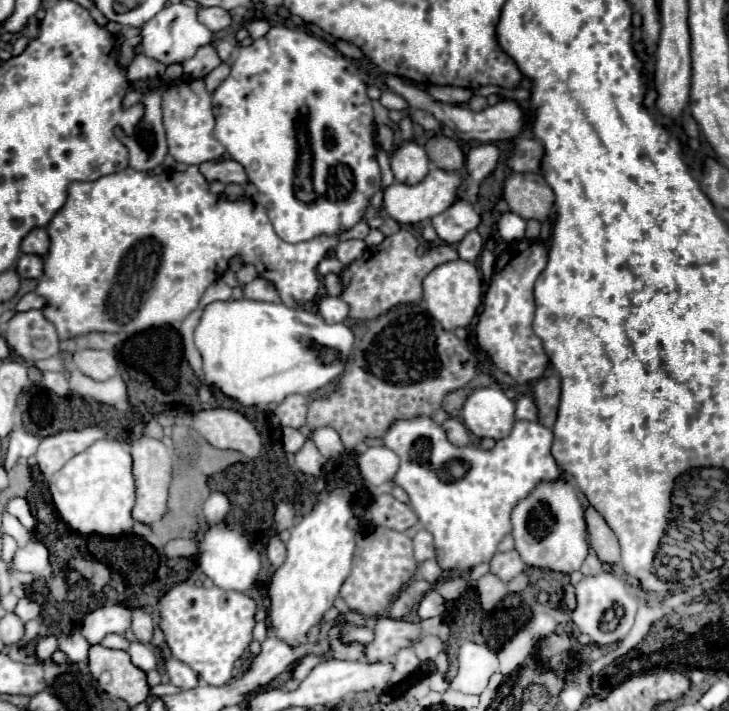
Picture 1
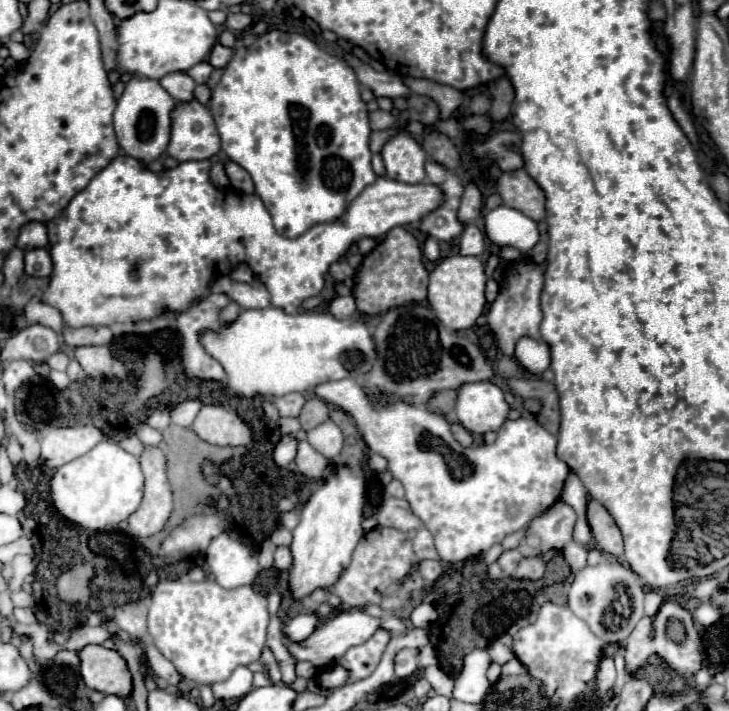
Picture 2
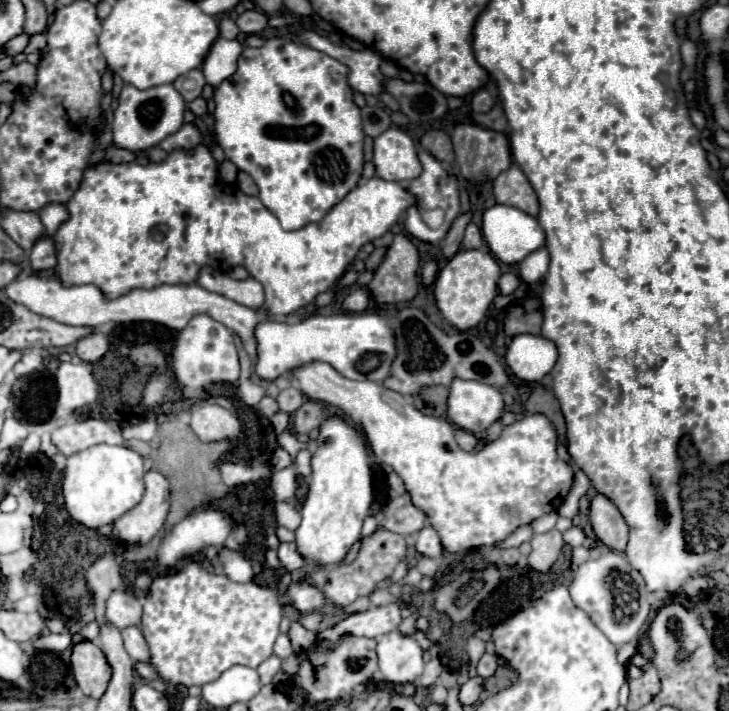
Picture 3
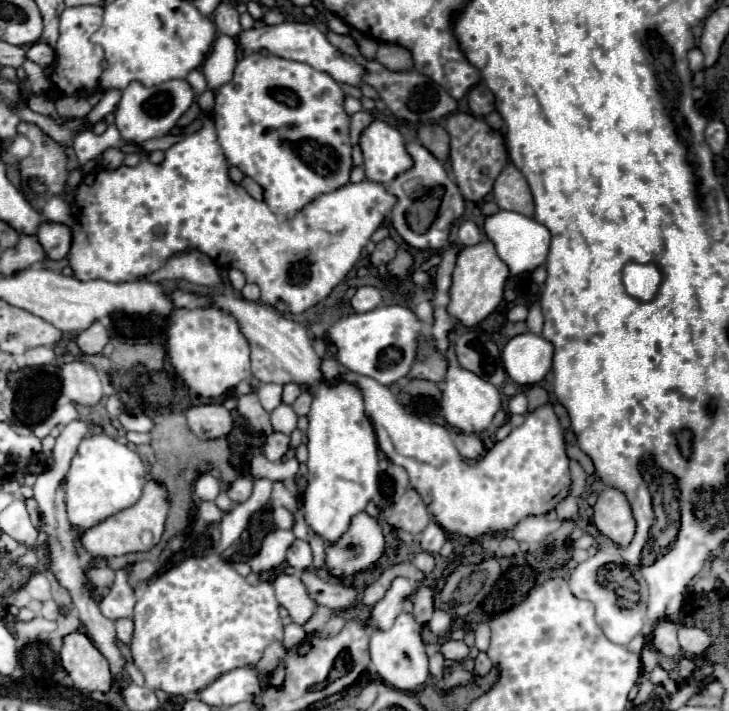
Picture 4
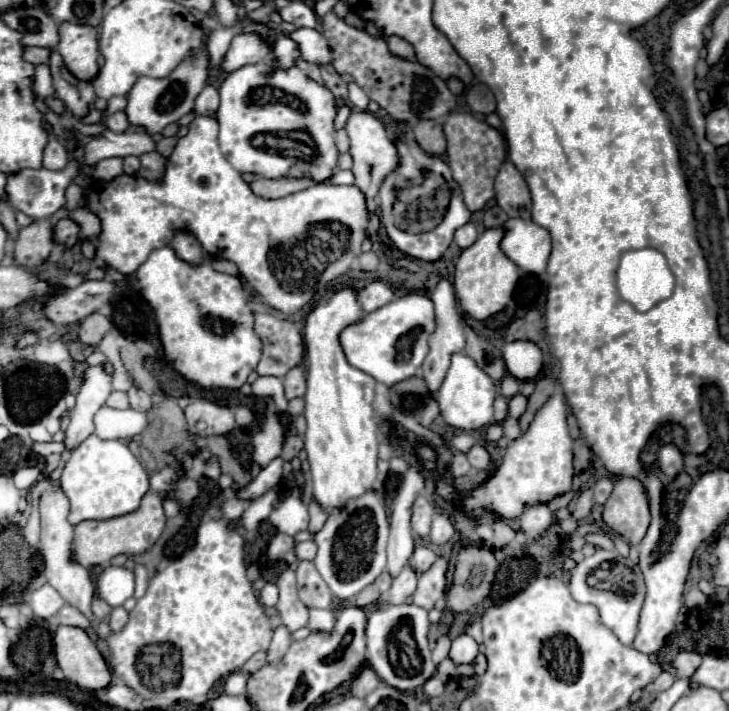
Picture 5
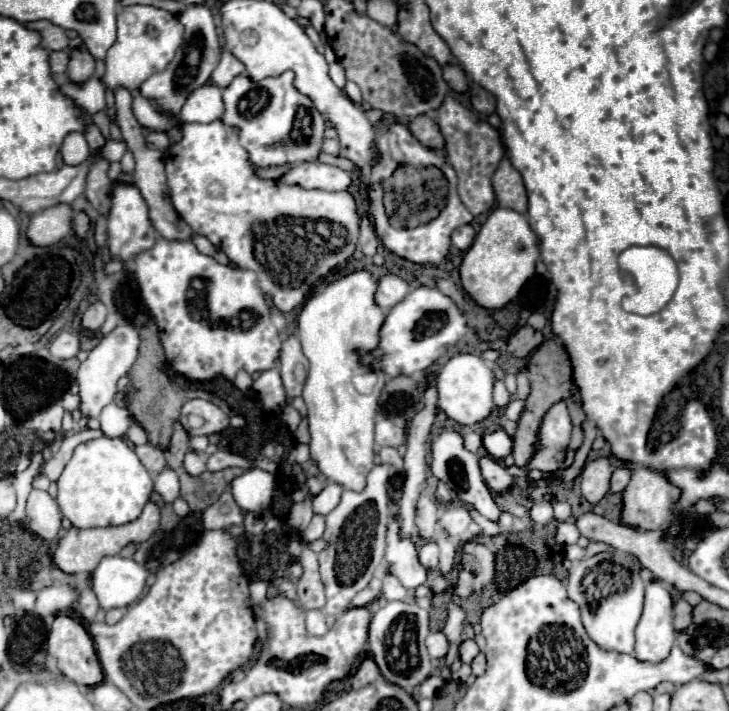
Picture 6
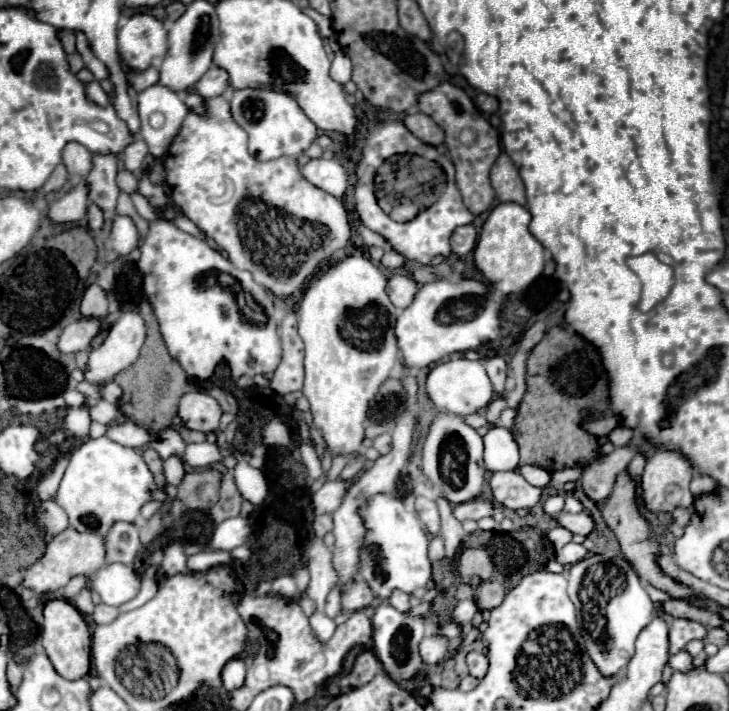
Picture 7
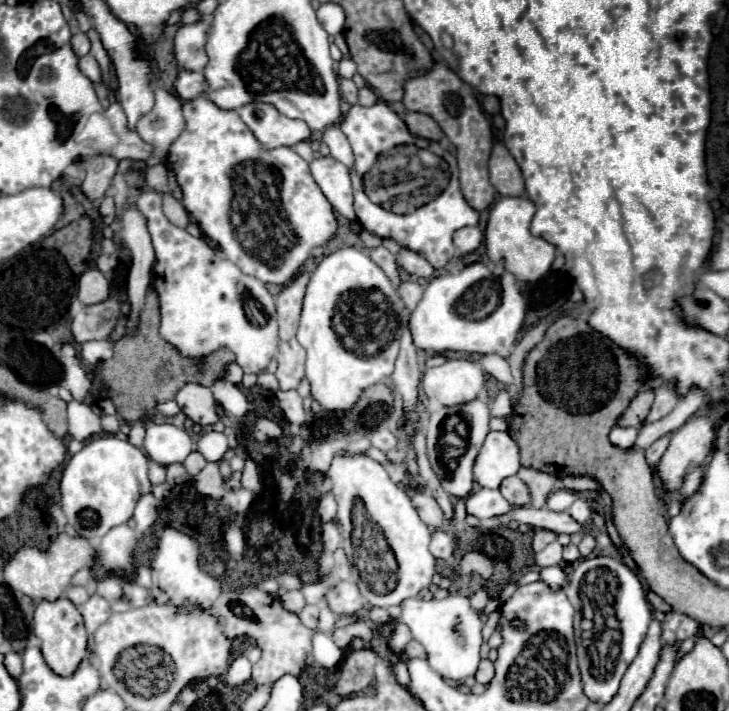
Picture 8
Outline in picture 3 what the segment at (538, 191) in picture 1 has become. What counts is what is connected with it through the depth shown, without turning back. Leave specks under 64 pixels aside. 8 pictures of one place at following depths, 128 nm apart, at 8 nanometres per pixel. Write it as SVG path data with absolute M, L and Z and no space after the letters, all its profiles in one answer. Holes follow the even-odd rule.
M510 166L494 180L494 198L498 204L514 206L530 216L538 216L536 192L518 166Z

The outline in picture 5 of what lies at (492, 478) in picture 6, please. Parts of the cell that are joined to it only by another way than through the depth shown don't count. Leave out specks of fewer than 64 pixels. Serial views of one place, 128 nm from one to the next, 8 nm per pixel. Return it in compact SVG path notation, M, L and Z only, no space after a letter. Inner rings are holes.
M476 444L468 454L466 454L470 466L474 466L476 470L486 470L490 464L490 454L486 452L486 448L482 444Z

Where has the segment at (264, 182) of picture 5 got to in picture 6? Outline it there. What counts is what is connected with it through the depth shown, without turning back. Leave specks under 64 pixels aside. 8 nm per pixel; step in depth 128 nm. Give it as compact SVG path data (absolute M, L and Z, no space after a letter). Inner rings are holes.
M302 162L294 164L288 174L280 178L286 184L300 184L302 188L320 188L330 192L340 192L350 186L350 174L338 166L322 162Z

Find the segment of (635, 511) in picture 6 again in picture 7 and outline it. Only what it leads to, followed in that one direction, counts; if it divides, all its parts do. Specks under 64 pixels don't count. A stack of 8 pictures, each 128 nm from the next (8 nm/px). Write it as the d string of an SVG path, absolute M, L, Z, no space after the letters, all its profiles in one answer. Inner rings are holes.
M668 448L656 450L656 454L648 460L642 472L642 494L646 506L652 512L672 512L678 506L692 506L694 502L694 496L690 492L692 476L694 476L694 466L682 452L668 450Z

